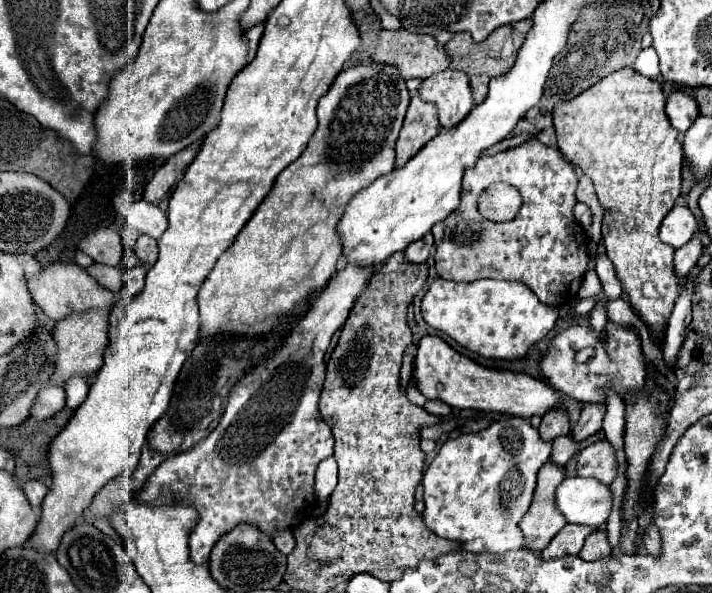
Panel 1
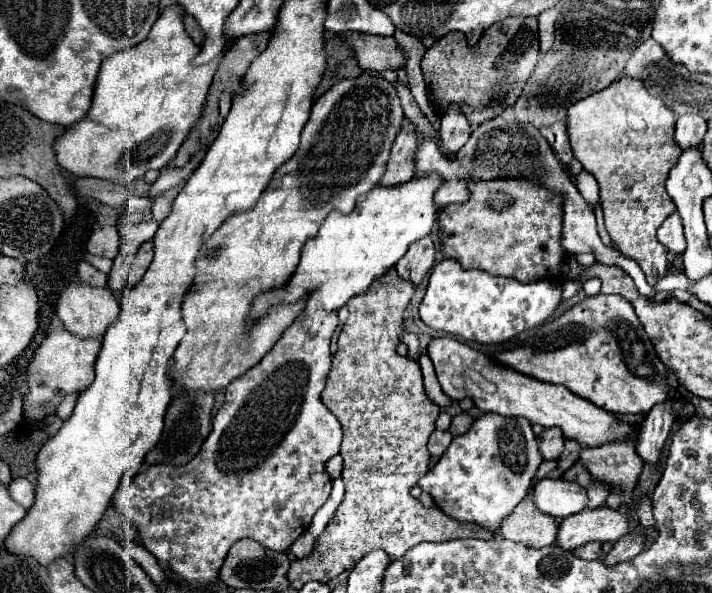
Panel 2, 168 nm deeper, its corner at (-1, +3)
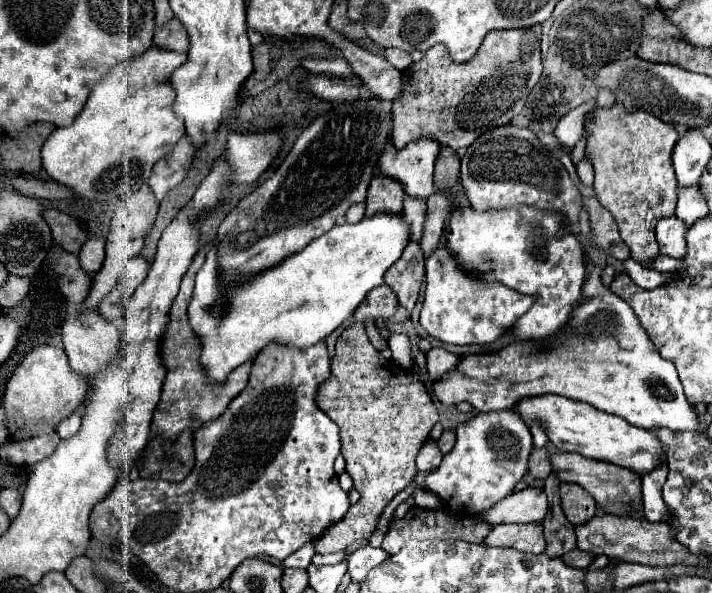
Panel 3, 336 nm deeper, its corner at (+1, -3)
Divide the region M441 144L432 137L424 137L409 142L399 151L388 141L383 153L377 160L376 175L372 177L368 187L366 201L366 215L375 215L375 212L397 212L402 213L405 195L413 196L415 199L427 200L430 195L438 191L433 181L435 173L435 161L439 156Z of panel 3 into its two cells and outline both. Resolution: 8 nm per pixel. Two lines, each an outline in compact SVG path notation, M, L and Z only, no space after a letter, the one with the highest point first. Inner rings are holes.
M424 137L409 142L399 151L395 150L391 141L388 141L383 153L377 160L376 172L388 176L389 179L400 180L401 185L404 185L405 195L413 196L415 199L427 200L430 195L438 191L435 188L435 181L433 181L433 173L435 173L435 161L439 156L440 147L441 144L432 137Z
M376 173L368 187L366 215L372 216L380 211L402 213L404 198L404 185L400 180Z

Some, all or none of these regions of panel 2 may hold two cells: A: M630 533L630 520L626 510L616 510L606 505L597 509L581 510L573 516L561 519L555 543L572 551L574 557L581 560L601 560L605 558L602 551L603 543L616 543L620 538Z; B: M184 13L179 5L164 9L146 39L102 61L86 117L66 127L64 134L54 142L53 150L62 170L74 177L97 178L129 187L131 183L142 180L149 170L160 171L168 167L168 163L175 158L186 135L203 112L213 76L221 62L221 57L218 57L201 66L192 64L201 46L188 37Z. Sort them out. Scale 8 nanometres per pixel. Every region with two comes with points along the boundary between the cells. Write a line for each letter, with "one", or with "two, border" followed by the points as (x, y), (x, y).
A: two, border (602, 543), (599, 541), (588, 541), (572, 551)
B: one

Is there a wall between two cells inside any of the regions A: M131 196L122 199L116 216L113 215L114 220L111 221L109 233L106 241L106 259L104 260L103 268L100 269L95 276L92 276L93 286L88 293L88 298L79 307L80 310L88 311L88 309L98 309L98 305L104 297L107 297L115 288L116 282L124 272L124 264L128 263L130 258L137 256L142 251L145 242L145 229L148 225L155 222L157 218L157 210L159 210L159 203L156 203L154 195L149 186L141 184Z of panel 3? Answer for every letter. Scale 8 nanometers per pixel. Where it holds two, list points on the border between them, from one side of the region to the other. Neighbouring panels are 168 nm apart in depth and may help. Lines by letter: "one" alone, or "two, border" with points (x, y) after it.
A: one

